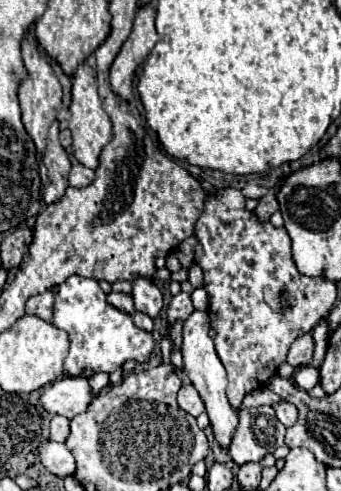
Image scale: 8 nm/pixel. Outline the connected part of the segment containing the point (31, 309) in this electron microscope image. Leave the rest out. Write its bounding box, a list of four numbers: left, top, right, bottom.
[26,291,54,323]

